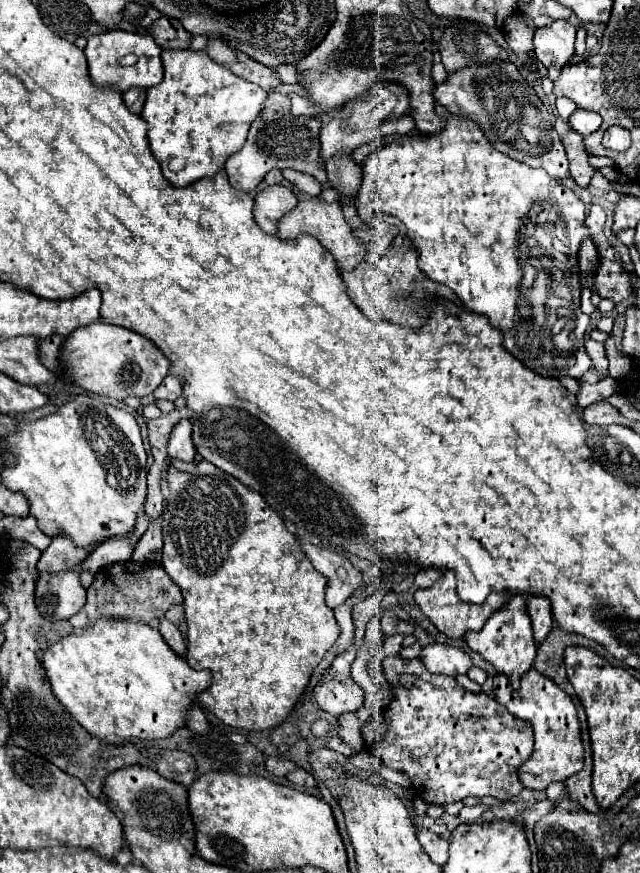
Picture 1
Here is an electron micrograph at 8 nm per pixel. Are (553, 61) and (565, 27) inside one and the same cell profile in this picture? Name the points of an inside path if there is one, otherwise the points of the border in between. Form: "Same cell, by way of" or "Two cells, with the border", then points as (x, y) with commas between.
Same cell, by way of (568, 46)

